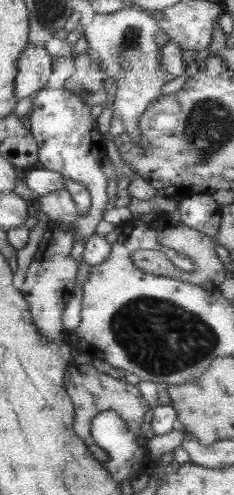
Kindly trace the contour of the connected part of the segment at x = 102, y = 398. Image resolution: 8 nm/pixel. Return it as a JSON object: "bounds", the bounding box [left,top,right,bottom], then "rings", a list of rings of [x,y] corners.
{"bounds":[65,363,150,462],"rings":[[[73,363],[69,367],[65,379],[66,389],[73,399],[76,410],[74,429],[78,437],[81,437],[89,445],[94,457],[97,457],[101,462],[110,461],[111,459],[108,451],[102,449],[102,447],[97,444],[92,433],[93,419],[100,412],[110,410],[118,411],[130,429],[140,436],[140,433],[142,433],[142,423],[144,423],[144,417],[146,417],[150,405],[148,405],[148,401],[142,397],[142,393],[140,393],[140,389],[138,389],[136,384],[131,385],[126,382],[125,379],[115,379],[106,373],[98,371],[98,369],[92,367],[92,365],[77,365]]]}

